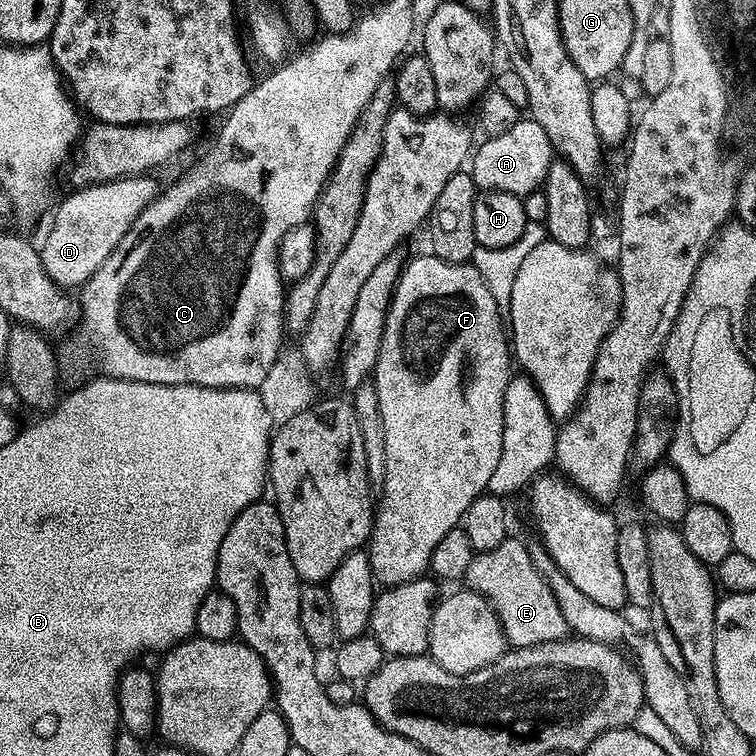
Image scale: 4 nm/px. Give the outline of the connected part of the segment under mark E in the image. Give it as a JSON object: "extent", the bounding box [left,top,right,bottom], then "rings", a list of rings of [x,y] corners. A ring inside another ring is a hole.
{"extent":[464,538,569,648],"rings":[[[509,538],[502,546],[494,546],[494,550],[475,553],[464,580],[471,591],[487,598],[498,614],[504,639],[512,648],[563,640],[569,635],[566,618],[558,608],[558,598],[554,598],[554,590],[550,590],[542,574],[538,574],[525,541]]]}

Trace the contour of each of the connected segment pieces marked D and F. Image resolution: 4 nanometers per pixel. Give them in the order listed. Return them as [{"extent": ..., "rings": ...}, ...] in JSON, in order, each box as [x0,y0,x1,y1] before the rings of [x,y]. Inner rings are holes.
[{"extent":[38,174,158,289],"rings":[[[148,174],[125,176],[122,180],[108,180],[105,184],[80,186],[73,196],[66,197],[57,206],[52,229],[38,251],[46,274],[50,274],[58,287],[79,289],[96,273],[98,266],[110,258],[114,246],[122,242],[138,214],[142,214],[144,207],[158,195],[158,187],[150,177]]]},{"extent":[370,254,510,586],"rings":[[[425,254],[425,256],[414,257],[412,261],[409,259],[400,272],[392,295],[392,306],[388,309],[388,317],[384,323],[382,346],[374,369],[378,408],[381,410],[382,430],[384,431],[386,470],[384,487],[378,492],[378,507],[375,509],[372,521],[370,555],[372,575],[381,585],[391,586],[418,580],[429,571],[434,546],[438,546],[438,542],[442,542],[442,537],[450,534],[450,530],[463,521],[470,502],[474,502],[474,498],[485,495],[490,476],[494,474],[498,460],[502,458],[503,396],[506,394],[510,379],[510,372],[508,372],[510,340],[506,335],[506,324],[496,302],[482,274],[470,262],[455,264],[431,254]]]}]

